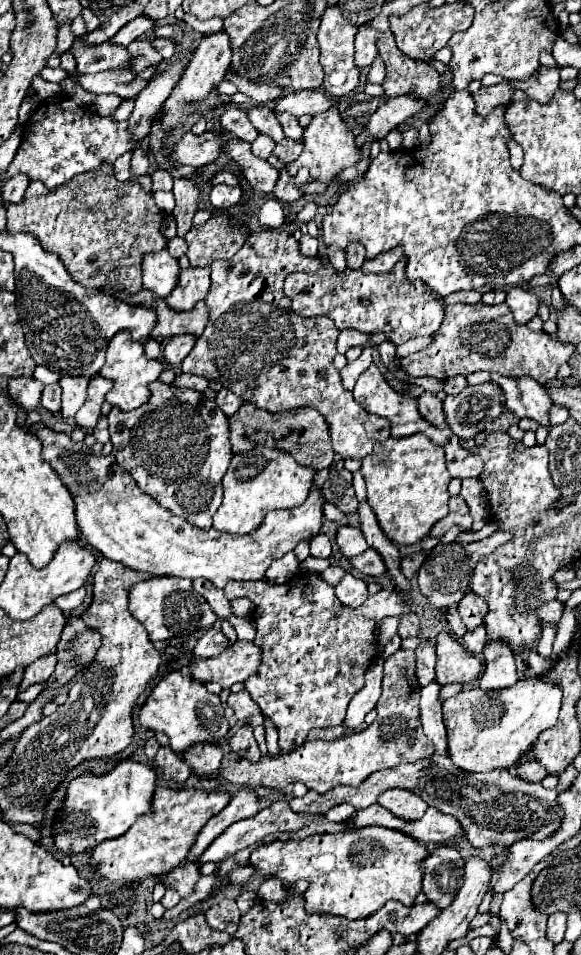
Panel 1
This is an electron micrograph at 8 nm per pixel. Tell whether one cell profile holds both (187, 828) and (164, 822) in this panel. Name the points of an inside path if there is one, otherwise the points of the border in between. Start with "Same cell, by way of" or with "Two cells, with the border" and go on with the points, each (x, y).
Same cell, by way of (175, 829)

